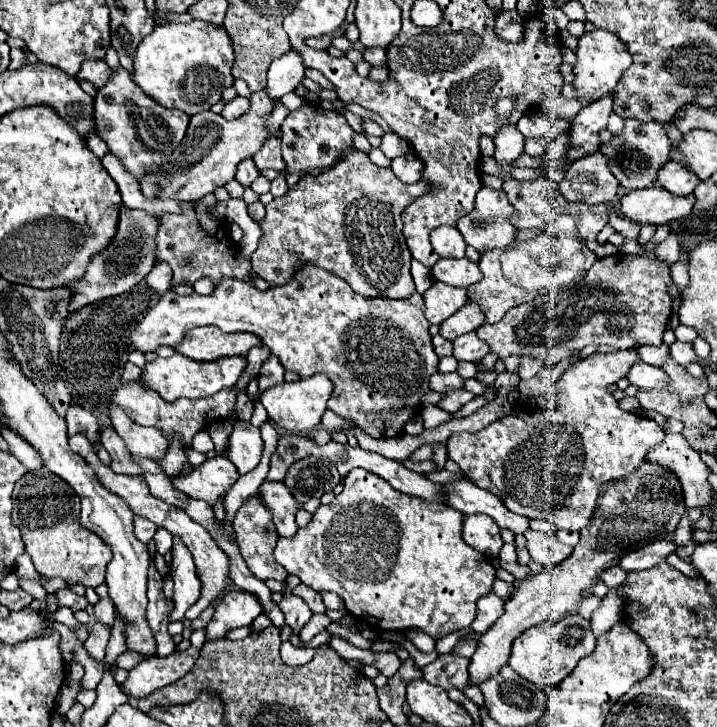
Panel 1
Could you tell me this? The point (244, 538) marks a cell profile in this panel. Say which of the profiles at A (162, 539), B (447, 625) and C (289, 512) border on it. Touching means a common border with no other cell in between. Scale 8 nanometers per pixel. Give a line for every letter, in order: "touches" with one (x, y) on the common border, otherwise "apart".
A: apart
B: touches (276, 559)
C: touches (271, 513)

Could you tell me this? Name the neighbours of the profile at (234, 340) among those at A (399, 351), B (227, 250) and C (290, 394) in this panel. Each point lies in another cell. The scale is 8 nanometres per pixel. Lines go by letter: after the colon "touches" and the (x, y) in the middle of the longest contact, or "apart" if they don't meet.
A: touches (221, 331)
B: apart
C: apart

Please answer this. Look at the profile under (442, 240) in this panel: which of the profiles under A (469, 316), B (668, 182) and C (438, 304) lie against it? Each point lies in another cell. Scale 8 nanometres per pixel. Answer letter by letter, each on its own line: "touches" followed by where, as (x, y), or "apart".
A: apart
B: apart
C: apart

